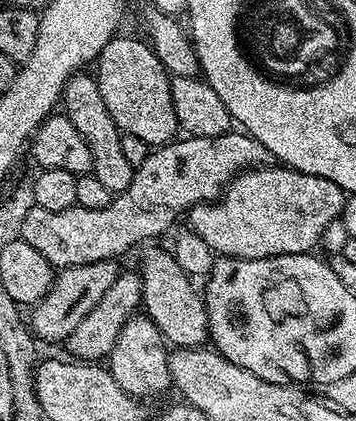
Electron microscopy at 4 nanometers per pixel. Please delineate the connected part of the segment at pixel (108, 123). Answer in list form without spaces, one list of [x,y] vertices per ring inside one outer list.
[[[90,73],[73,75],[66,83],[64,114],[72,121],[72,125],[76,125],[76,129],[80,129],[80,135],[88,141],[88,147],[92,149],[92,173],[107,189],[121,193],[128,189],[136,168],[128,165],[128,160],[124,158],[124,148],[120,145],[123,134],[118,130],[116,121],[112,121],[108,105],[104,105],[104,97],[100,97],[97,78],[93,74],[86,74]]]

